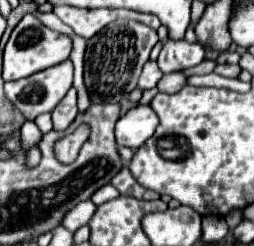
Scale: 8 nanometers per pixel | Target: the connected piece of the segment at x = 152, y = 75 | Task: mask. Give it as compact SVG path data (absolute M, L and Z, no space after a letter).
M149 60L149 62L143 66L143 74L141 74L141 78L139 78L139 88L141 88L141 90L155 88L157 82L161 80L161 76L163 76L163 72L159 70L157 62Z

